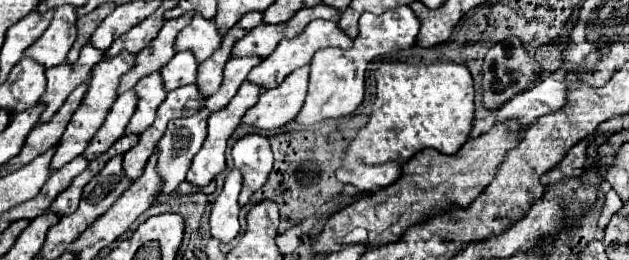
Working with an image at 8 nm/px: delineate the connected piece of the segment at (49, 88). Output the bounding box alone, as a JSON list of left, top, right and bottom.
[38,45,104,125]

